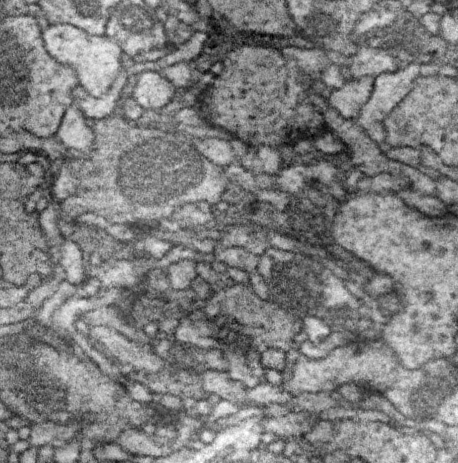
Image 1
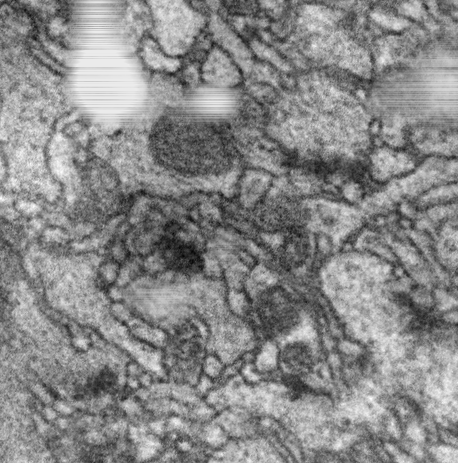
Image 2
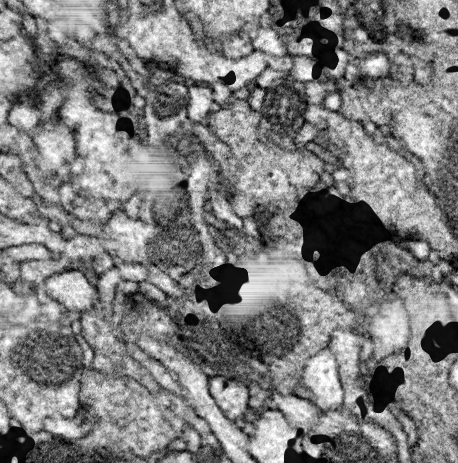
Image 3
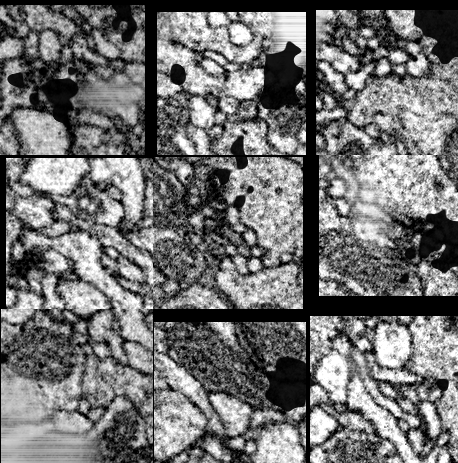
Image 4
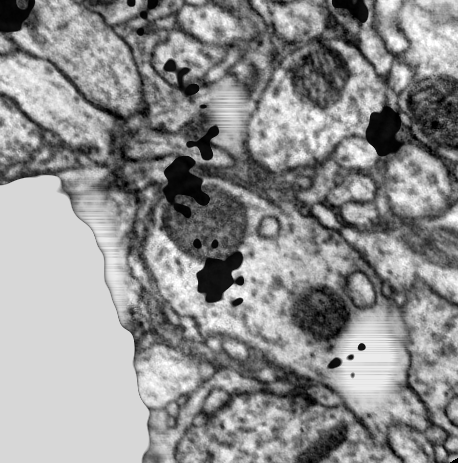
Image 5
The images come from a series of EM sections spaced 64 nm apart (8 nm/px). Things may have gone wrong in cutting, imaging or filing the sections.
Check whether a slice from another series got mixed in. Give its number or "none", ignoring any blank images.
5

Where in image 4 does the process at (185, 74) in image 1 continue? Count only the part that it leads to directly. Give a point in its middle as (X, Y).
(140, 358)

